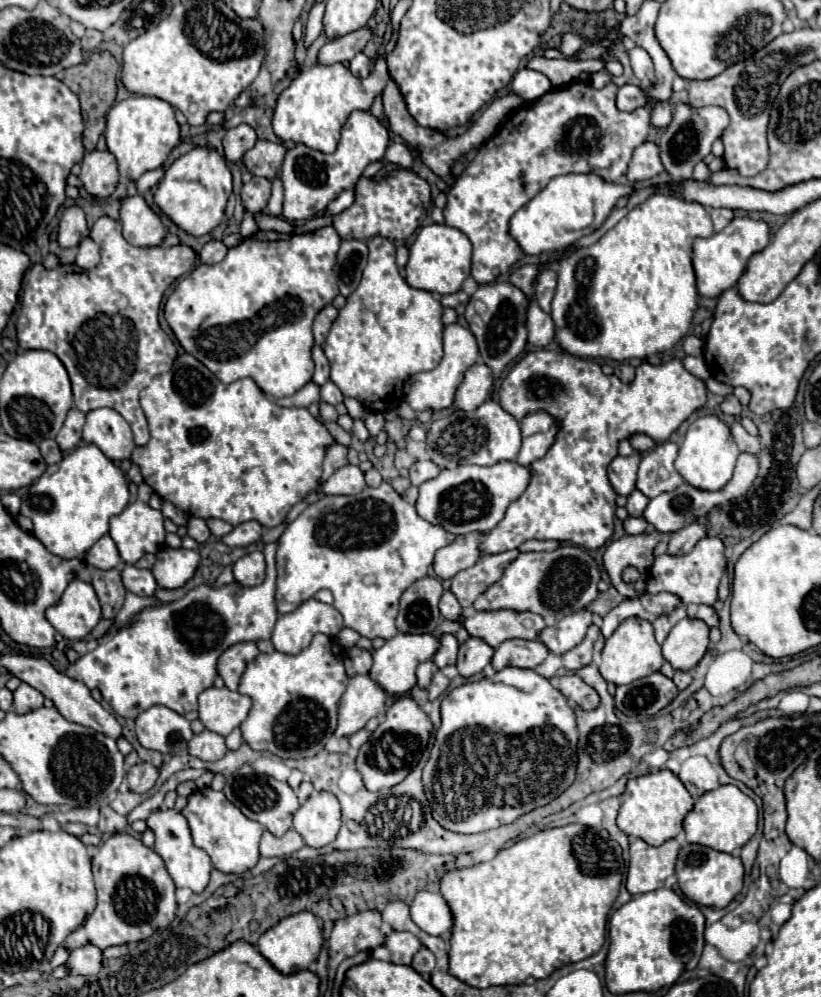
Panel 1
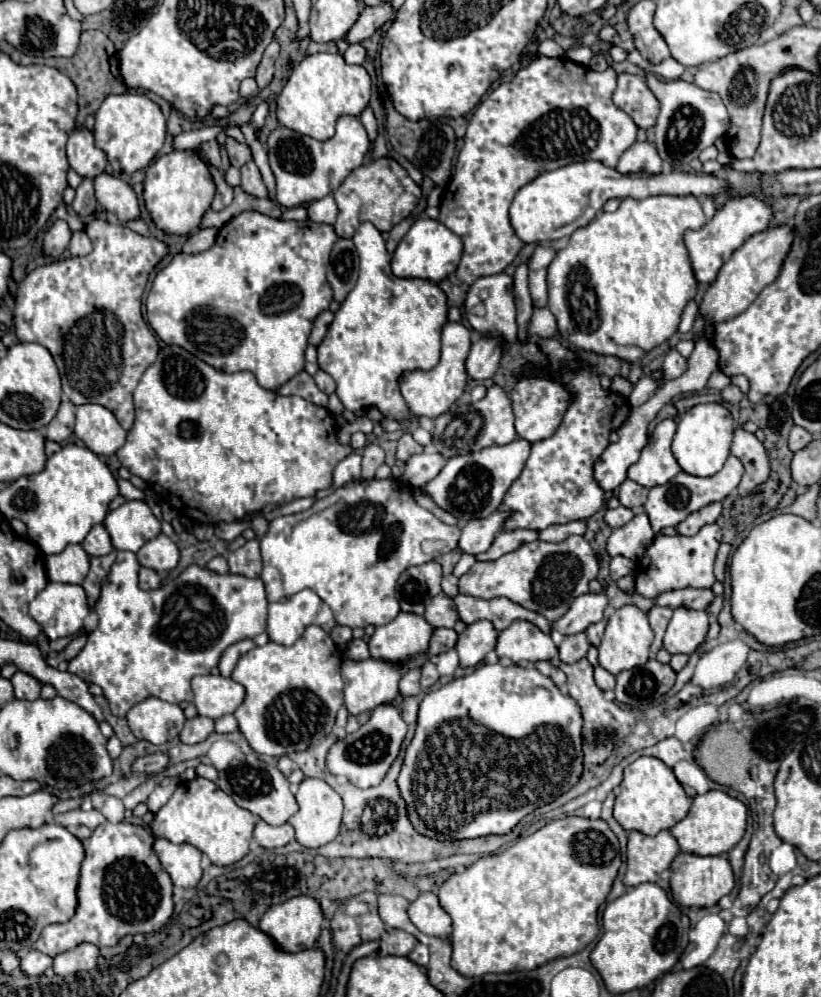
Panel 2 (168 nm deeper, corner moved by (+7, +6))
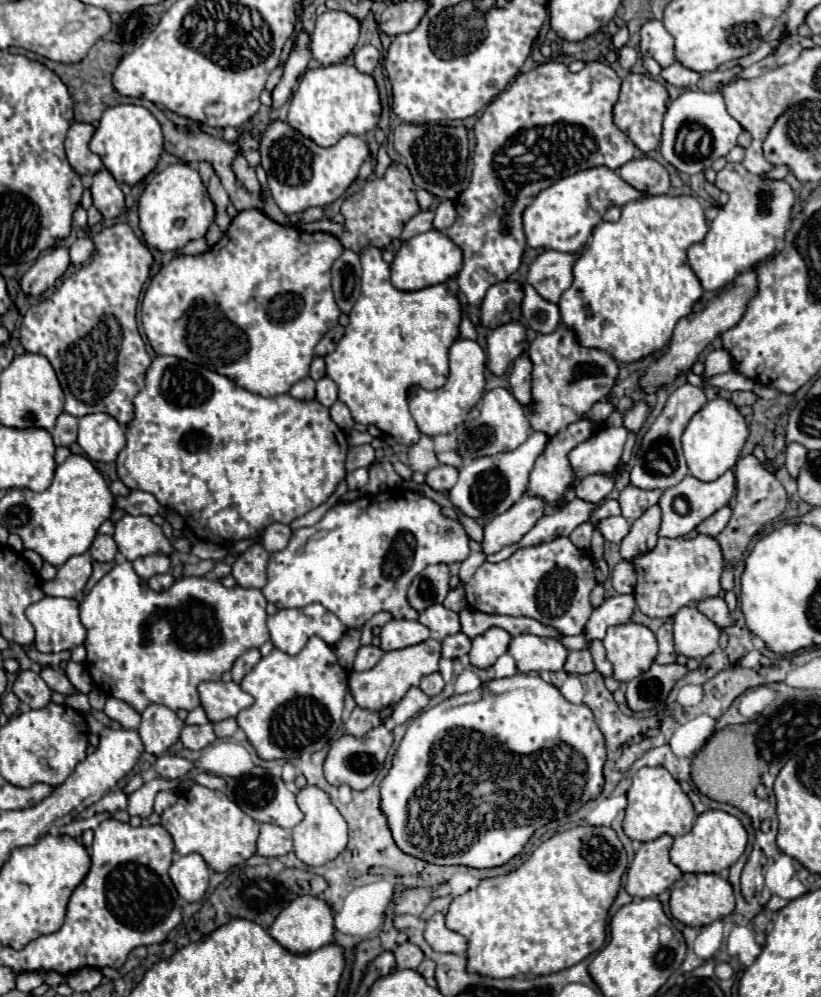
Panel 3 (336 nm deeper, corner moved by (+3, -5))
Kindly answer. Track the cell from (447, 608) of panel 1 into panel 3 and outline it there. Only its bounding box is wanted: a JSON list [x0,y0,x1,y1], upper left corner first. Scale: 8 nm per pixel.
[419,605,461,639]

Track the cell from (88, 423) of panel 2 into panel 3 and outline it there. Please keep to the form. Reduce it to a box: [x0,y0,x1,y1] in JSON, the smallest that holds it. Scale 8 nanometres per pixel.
[77,413,125,461]

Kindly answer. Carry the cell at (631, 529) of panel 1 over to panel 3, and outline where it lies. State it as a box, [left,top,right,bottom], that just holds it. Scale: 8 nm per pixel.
[597,517,629,543]

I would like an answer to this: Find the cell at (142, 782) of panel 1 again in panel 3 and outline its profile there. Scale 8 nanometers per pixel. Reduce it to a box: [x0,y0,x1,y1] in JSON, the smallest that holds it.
[153,755,195,779]

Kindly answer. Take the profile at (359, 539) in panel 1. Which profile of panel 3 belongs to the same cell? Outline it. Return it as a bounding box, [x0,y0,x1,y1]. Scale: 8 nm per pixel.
[263,489,469,629]

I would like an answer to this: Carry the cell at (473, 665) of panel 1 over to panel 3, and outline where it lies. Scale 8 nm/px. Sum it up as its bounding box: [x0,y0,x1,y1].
[469,627,511,669]

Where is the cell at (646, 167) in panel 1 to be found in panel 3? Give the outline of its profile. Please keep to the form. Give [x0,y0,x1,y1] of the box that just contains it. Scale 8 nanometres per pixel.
[619,157,671,195]

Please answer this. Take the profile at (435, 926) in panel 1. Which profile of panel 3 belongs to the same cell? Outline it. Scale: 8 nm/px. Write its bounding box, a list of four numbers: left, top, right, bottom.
[425,913,467,955]

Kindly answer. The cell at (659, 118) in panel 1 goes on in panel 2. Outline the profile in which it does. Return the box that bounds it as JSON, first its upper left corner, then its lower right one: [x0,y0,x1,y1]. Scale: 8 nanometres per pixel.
[613,74,659,130]

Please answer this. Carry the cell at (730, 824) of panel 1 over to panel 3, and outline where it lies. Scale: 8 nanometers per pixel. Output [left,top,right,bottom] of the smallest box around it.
[671,811,747,873]

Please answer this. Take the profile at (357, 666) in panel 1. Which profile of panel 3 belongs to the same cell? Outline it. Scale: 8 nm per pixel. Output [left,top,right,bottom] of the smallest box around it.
[353,645,383,671]

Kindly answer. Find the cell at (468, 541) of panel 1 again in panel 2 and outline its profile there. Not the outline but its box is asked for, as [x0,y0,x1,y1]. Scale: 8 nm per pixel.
[459,512,507,556]

